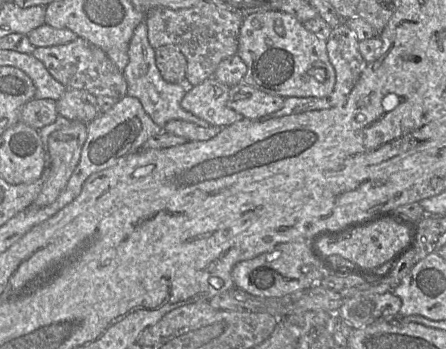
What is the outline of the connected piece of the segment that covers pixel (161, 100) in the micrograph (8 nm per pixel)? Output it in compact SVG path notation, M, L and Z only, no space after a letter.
M146 17L133 32L128 48L128 56L129 62L123 71L128 86L127 96L137 98L146 113L158 126L163 129L170 120L184 120L201 127L212 127L207 121L182 108L181 101L189 90L189 85L187 86L185 82L183 84L172 84L163 79L156 66L155 49L148 40Z

